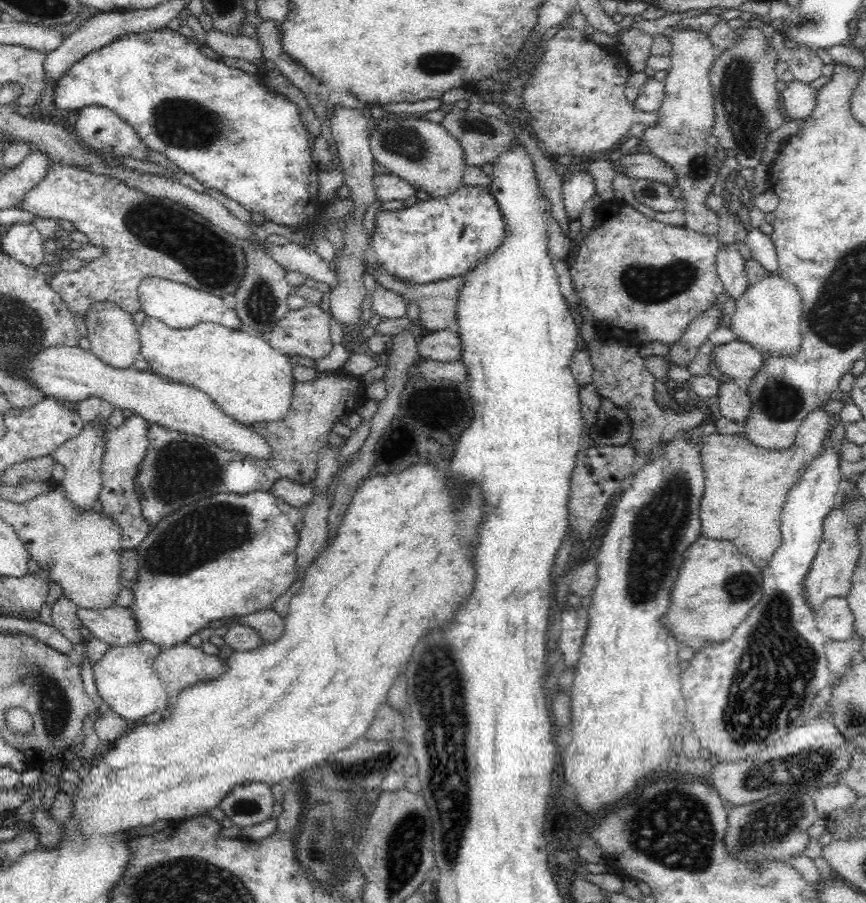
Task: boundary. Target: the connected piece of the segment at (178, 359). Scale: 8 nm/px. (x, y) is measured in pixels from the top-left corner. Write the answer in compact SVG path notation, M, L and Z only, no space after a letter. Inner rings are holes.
M146 317L138 329L138 356L149 362L149 371L201 390L239 424L250 428L264 422L282 422L288 416L296 384L292 375L294 366L286 355L272 348L266 338L213 322L186 330L172 329L150 317Z

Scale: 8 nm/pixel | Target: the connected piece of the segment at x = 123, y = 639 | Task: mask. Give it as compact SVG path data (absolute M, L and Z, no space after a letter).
M118 605L101 611L79 608L77 615L83 626L91 630L93 638L104 641L108 648L150 643L143 638L143 634L139 633L131 609Z

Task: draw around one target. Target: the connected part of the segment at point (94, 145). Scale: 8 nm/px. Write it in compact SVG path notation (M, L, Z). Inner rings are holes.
M98 105L78 111L75 131L82 145L104 157L126 154L136 160L146 160L149 148L116 113Z

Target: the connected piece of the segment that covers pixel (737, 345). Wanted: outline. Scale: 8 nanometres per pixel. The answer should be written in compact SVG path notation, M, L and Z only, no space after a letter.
M737 339L714 346L712 370L718 378L748 383L763 365L762 355L756 348Z

